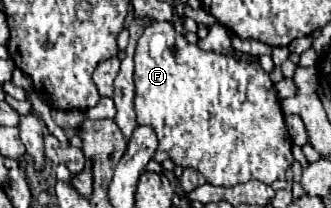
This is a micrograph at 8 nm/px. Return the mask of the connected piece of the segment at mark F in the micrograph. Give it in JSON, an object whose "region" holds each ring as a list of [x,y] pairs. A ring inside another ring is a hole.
{"region":[[[152,21],[138,39],[134,55],[134,83],[136,83],[136,119],[140,125],[152,125],[158,135],[158,149],[154,161],[172,159],[180,167],[198,169],[210,185],[234,187],[250,179],[272,183],[284,179],[286,169],[294,163],[292,139],[288,135],[278,93],[262,71],[260,63],[244,63],[212,51],[202,51],[198,45],[176,35],[170,21]]]}

